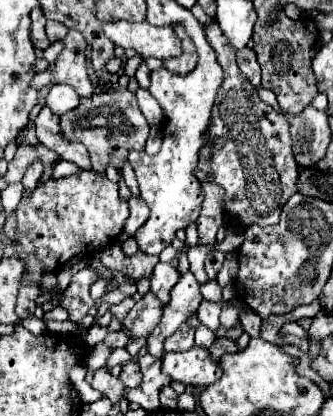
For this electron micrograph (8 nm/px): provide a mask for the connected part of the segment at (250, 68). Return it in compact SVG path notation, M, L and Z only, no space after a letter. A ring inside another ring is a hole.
M244 48L238 52L238 66L242 74L250 80L254 88L260 88L260 66L256 62L256 52L250 48Z

